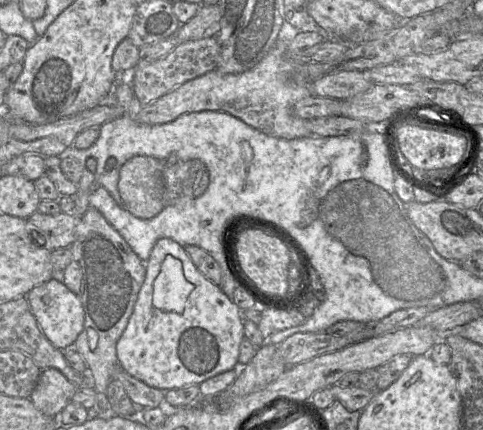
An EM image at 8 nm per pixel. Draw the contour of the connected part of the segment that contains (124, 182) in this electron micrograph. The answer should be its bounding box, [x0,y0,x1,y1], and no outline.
[118,156,164,219]

